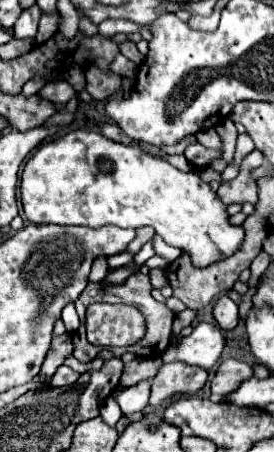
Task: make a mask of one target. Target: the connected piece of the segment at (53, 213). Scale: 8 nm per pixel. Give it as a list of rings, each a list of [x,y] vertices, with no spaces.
[[[73,130],[49,144],[43,144],[25,164],[21,174],[21,202],[27,220],[33,224],[61,224],[61,226],[89,226],[101,228],[107,224],[119,228],[151,226],[171,246],[191,254],[195,266],[209,266],[219,258],[231,256],[243,240],[243,228],[227,222],[225,204],[193,170],[181,172],[167,160],[153,156],[139,144],[119,144],[99,132]]]

